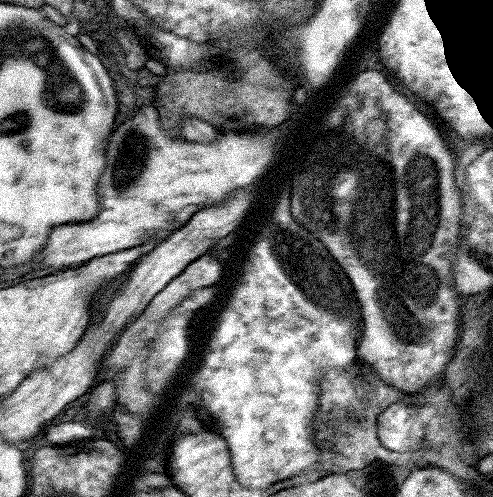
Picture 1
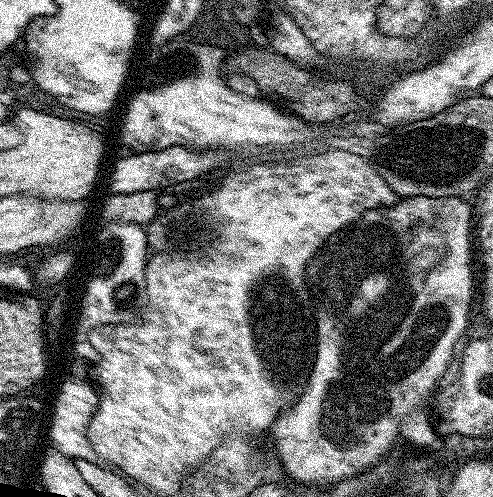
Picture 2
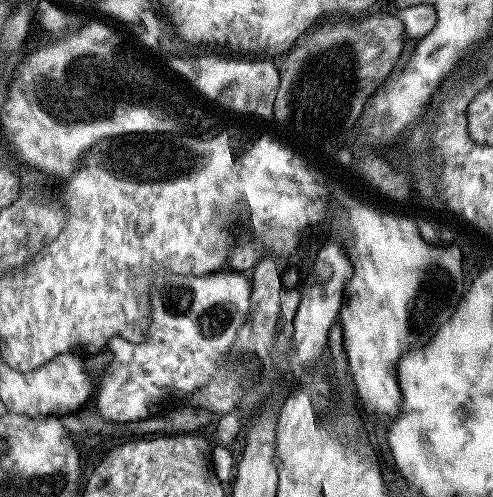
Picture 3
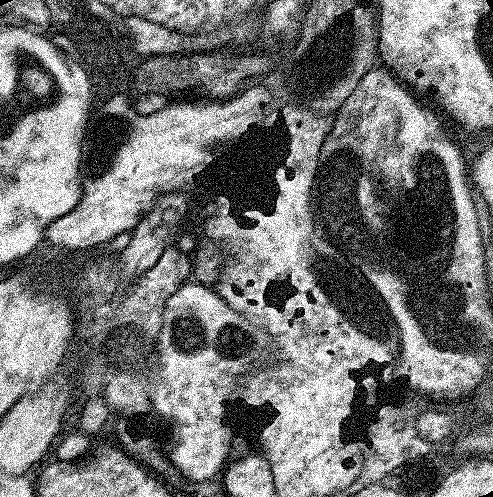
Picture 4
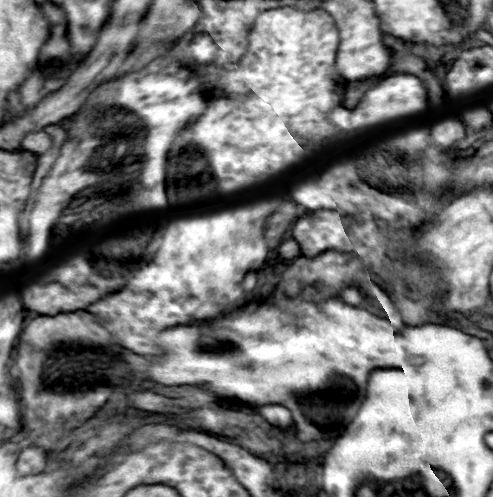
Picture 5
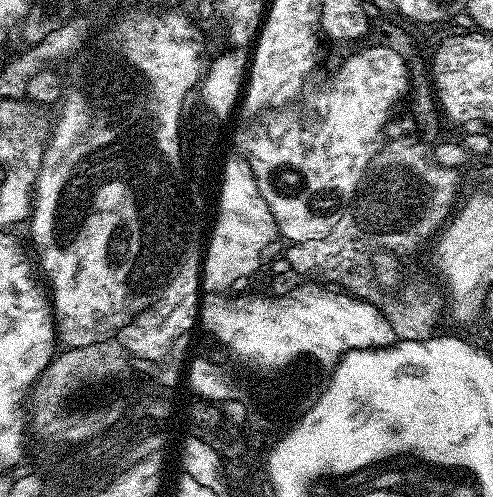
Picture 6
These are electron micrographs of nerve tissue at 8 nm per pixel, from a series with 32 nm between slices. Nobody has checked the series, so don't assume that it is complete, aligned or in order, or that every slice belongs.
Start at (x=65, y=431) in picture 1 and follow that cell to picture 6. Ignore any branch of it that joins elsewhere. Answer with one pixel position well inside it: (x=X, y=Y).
(x=480, y=143)

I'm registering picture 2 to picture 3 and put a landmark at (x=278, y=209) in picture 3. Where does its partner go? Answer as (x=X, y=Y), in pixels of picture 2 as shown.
(x=240, y=212)

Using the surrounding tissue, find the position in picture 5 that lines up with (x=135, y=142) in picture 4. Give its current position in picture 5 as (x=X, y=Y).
(x=302, y=385)

